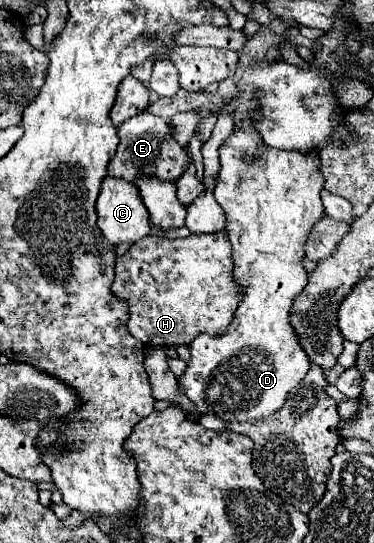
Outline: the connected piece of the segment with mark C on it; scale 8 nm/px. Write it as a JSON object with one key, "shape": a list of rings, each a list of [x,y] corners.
{"shape":[[[106,175],[100,187],[100,195],[96,201],[96,211],[98,211],[98,227],[104,233],[104,237],[116,245],[120,245],[122,241],[138,241],[142,237],[146,237],[150,233],[150,215],[148,209],[144,207],[138,189],[120,179],[120,177],[110,177]]]}

